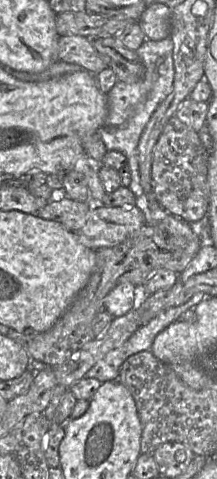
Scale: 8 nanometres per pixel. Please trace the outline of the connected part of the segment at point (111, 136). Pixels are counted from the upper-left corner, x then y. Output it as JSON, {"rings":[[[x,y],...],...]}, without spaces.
{"rings":[[[170,37],[158,41],[145,39],[136,50],[136,53],[144,65],[144,76],[135,83],[118,80],[107,94],[107,97],[110,98],[108,115],[106,123],[99,129],[99,137],[105,144],[107,151],[120,151],[126,156],[131,173],[129,188],[140,203],[144,195],[144,189],[140,179],[138,144],[151,116],[172,91],[175,75],[173,42]]]}

